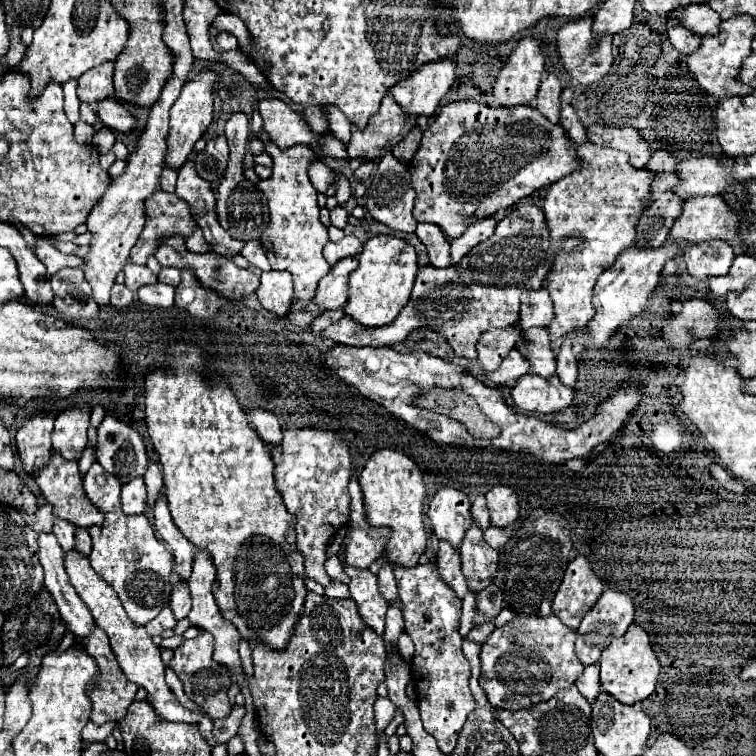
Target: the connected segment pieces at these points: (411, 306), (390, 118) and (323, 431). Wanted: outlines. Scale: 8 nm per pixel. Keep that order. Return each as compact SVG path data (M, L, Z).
M529 204L524 208L514 208L498 222L496 232L488 240L474 246L456 266L422 266L408 304L400 310L392 324L372 328L342 316L328 330L324 330L324 336L348 346L394 346L404 342L406 336L418 326L430 326L448 340L456 356L476 362L476 344L480 336L494 328L516 326L520 318L520 296L528 290L540 290L548 278L552 270L552 262L548 260L548 236L550 230L546 226L544 212L538 206Z
M386 94L380 112L370 118L364 130L352 126L352 138L348 142L350 158L360 158L360 156L368 160L380 158L382 148L402 132L406 120L408 120L406 110L390 94Z
M290 414L284 416L282 434L282 442L270 446L272 460L276 464L276 488L280 490L288 512L296 516L296 546L304 554L304 576L328 588L332 578L324 570L324 562L328 558L326 550L338 530L342 530L350 520L350 448L334 430L322 426L308 426L302 430L292 426Z

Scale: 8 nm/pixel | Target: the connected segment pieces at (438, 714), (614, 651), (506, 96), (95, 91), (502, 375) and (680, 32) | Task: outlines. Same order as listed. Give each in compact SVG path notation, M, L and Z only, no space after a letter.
M436 562L418 564L412 568L396 566L394 576L398 582L398 594L402 598L406 634L410 634L416 652L412 656L412 682L424 728L436 738L440 750L450 754L458 742L458 734L466 722L466 716L474 710L474 698L468 688L470 662L462 652L462 636L458 632L462 616L462 600L442 580Z
M634 622L634 624L630 624L630 628L626 630L624 636L616 638L602 652L600 668L598 668L598 664L586 666L584 674L576 680L576 688L580 690L580 694L588 702L594 702L596 700L596 694L600 690L600 684L602 684L602 690L608 692L608 694L612 694L620 702L636 704L636 702L648 698L654 692L656 682L658 682L658 676L660 676L660 662L658 662L658 656L656 656L654 648L652 648L650 636L648 636L648 632L644 630L642 624L636 624Z
M522 38L508 56L494 84L494 102L498 106L530 104L542 82L546 56L536 38Z
M114 62L94 66L92 70L88 70L78 78L78 98L92 104L102 98L114 96L112 76L114 76Z
M512 348L508 356L502 360L500 368L496 372L488 372L486 378L494 382L496 386L514 386L510 382L526 376L530 372L530 362L524 358L524 354L518 348Z
M668 20L668 40L682 54L692 54L700 46L700 38L696 38L690 30L684 30L684 26L676 20Z

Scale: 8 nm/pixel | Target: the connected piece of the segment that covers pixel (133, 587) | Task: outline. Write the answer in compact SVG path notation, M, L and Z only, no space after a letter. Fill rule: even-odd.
M94 462L84 476L84 490L88 498L98 506L106 516L102 526L88 528L92 536L90 566L114 588L122 606L132 622L146 624L150 622L170 598L170 572L172 572L172 554L164 548L164 542L156 536L146 514L128 516L120 506L120 484L108 484L108 474L104 468Z

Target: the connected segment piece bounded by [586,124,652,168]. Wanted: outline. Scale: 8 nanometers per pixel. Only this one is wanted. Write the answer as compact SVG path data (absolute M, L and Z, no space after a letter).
M592 124L588 130L588 140L592 144L600 144L600 146L608 146L614 150L624 150L630 156L632 166L636 168L644 168L652 156L652 144L646 142L642 138L642 134L628 126L628 128L614 128L614 126L600 126L600 124Z

